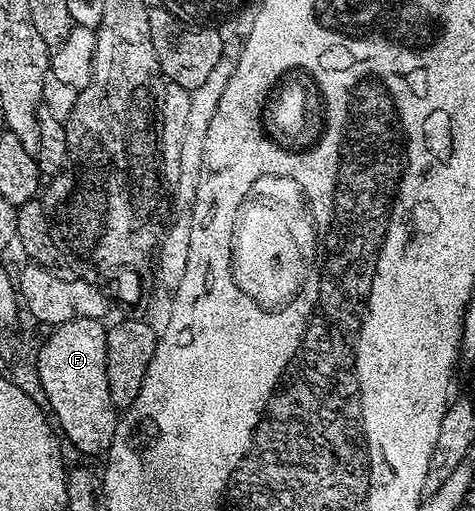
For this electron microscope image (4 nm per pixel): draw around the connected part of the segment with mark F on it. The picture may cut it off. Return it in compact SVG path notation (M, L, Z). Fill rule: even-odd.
M72 320L66 324L55 326L50 336L42 343L42 348L36 354L40 385L44 385L46 403L49 410L54 410L53 418L58 418L57 426L62 426L61 434L66 434L65 442L83 451L86 455L98 455L109 451L112 437L116 433L116 425L120 418L119 408L112 401L112 393L108 393L108 369L106 368L106 332L107 328L99 320Z

